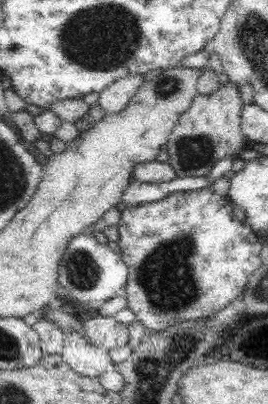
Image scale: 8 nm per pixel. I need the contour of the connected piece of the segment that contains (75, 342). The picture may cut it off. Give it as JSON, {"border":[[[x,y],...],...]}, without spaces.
{"border":[[[65,332],[62,358],[78,374],[88,378],[99,378],[111,366],[109,355],[103,348],[93,348],[79,332]]]}

